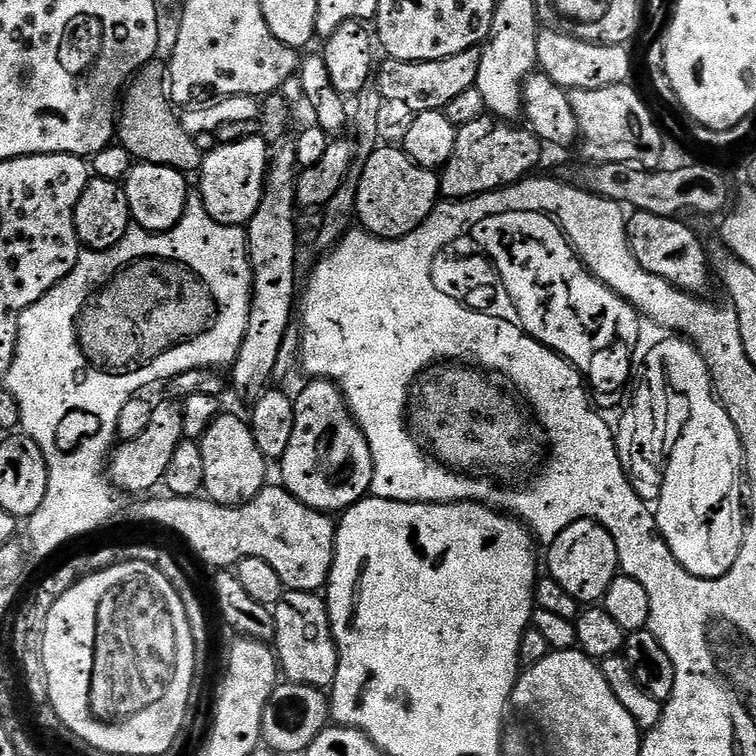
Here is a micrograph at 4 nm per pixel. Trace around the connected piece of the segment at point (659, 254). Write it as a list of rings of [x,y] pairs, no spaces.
[[[633,211],[626,220],[628,245],[637,264],[650,274],[670,282],[676,288],[693,294],[704,294],[708,288],[710,260],[700,245],[700,240],[684,225],[685,221],[670,216]]]

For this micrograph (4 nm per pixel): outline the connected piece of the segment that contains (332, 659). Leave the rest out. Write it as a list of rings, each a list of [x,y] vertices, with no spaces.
[[[286,590],[272,608],[274,618],[274,651],[279,671],[289,684],[301,684],[321,690],[331,689],[340,652],[332,637],[328,602],[320,592]]]

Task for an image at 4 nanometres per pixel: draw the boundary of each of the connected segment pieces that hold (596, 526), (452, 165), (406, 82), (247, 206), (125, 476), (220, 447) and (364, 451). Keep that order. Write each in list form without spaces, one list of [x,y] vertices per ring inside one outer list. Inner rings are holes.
[[[579,520],[566,526],[566,530],[562,530],[562,534],[558,534],[558,538],[547,545],[546,552],[547,575],[558,582],[558,586],[562,586],[562,590],[566,590],[566,594],[570,594],[570,598],[577,600],[581,606],[592,606],[603,601],[606,590],[610,590],[610,582],[614,582],[620,572],[618,546],[597,520]]]
[[[491,114],[474,118],[456,129],[454,154],[439,169],[440,195],[445,201],[470,200],[487,192],[509,188],[531,177],[540,164],[542,141],[527,127],[521,128],[507,120],[498,120]]]
[[[481,49],[462,50],[462,54],[450,54],[450,58],[437,60],[394,60],[385,59],[385,64],[379,65],[374,76],[374,86],[380,92],[381,101],[401,104],[409,108],[409,113],[442,112],[458,94],[466,94],[476,86],[478,66],[480,65]]]
[[[260,134],[248,136],[245,140],[236,140],[233,144],[221,143],[213,147],[205,155],[198,169],[200,176],[200,192],[198,199],[206,206],[206,214],[214,218],[214,222],[225,226],[244,226],[250,218],[254,218],[254,210],[258,210],[258,202],[262,202],[262,190],[264,189],[264,175],[268,173],[270,159],[270,144]]]
[[[157,403],[150,414],[150,426],[138,434],[138,438],[117,443],[110,453],[106,464],[106,475],[121,493],[148,492],[155,484],[159,485],[166,474],[166,466],[170,466],[170,458],[174,450],[178,450],[180,441],[184,439],[182,430],[182,410],[180,404]]]
[[[221,414],[198,443],[202,450],[202,462],[206,462],[204,492],[207,499],[225,506],[245,504],[266,487],[267,480],[264,479],[268,476],[270,464],[264,459],[262,450],[258,450],[258,442],[254,442],[247,419],[239,420],[236,416]]]
[[[312,378],[307,382],[300,393],[295,393],[294,435],[286,454],[278,461],[282,486],[314,510],[340,514],[369,495],[374,460],[368,439],[357,426],[339,388],[331,380]]]

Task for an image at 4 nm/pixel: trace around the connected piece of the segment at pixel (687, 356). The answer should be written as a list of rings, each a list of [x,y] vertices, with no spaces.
[[[677,337],[659,339],[656,342],[658,350],[650,348],[648,352],[658,358],[666,358],[676,386],[690,392],[690,400],[685,403],[686,410],[694,410],[686,412],[685,417],[690,424],[676,452],[668,452],[654,515],[660,534],[670,546],[675,560],[695,577],[716,580],[733,568],[744,545],[744,447],[733,420],[715,397],[712,376],[704,356],[690,340]]]

